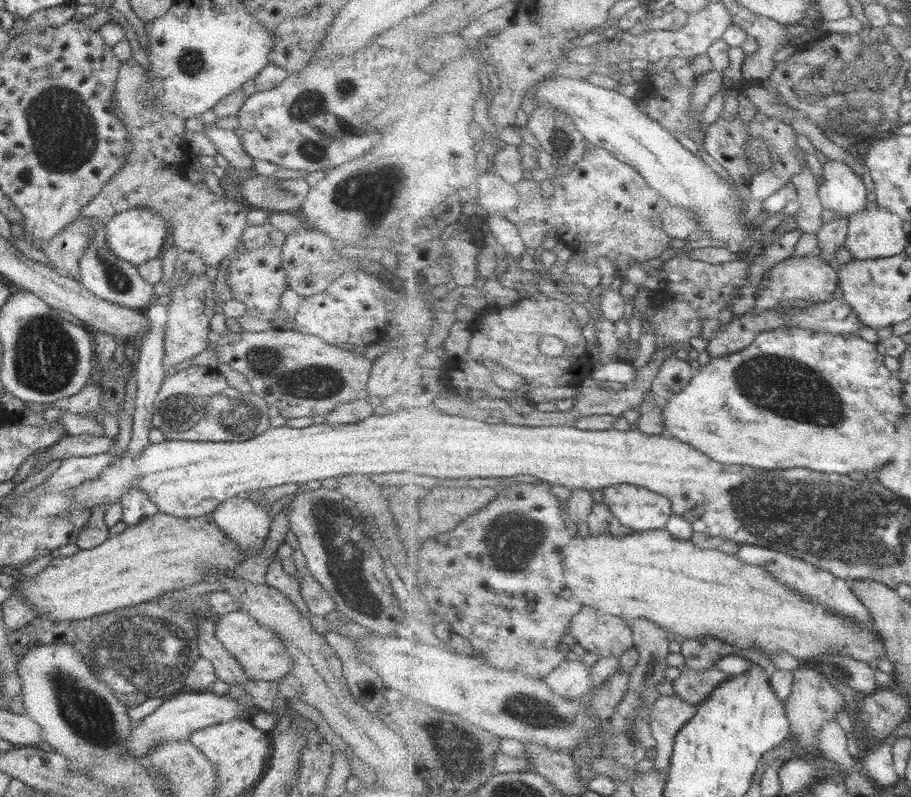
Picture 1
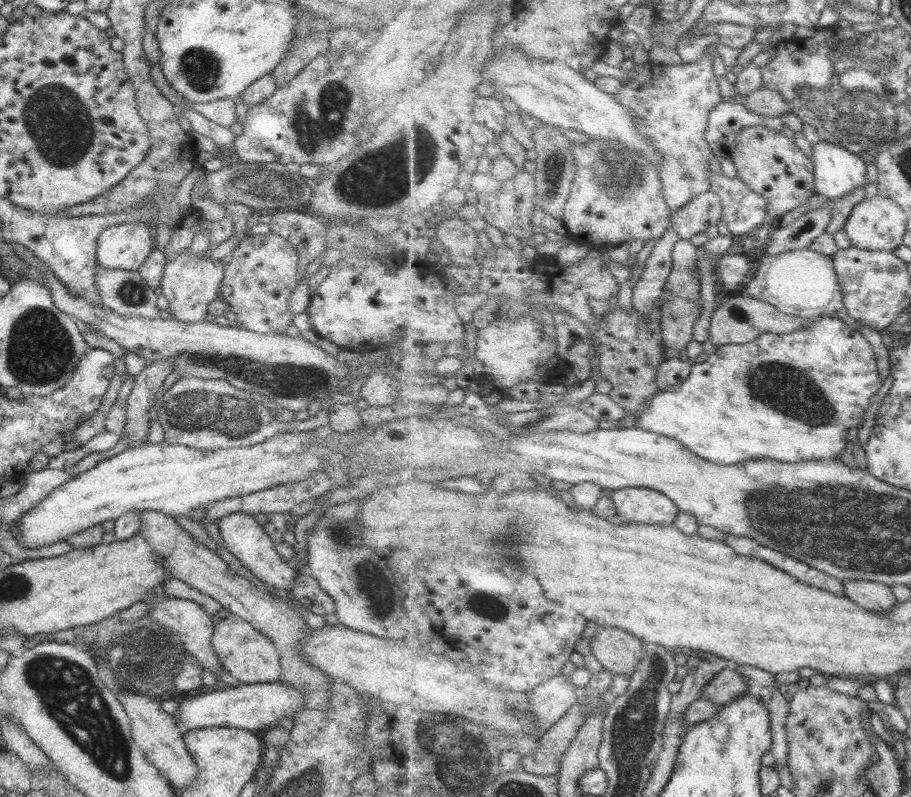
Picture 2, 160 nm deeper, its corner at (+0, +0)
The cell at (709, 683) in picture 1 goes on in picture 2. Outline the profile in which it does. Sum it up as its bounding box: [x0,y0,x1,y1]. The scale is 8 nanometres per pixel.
[703,669,750,706]

